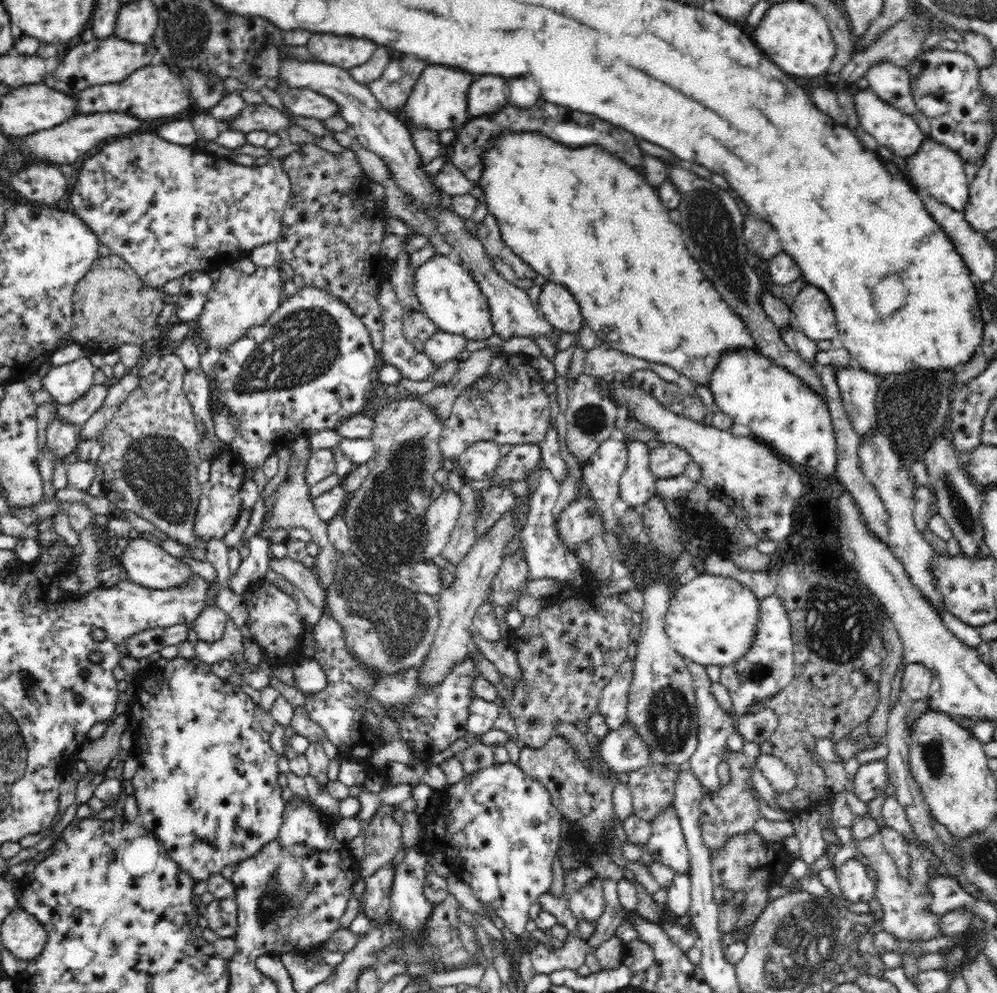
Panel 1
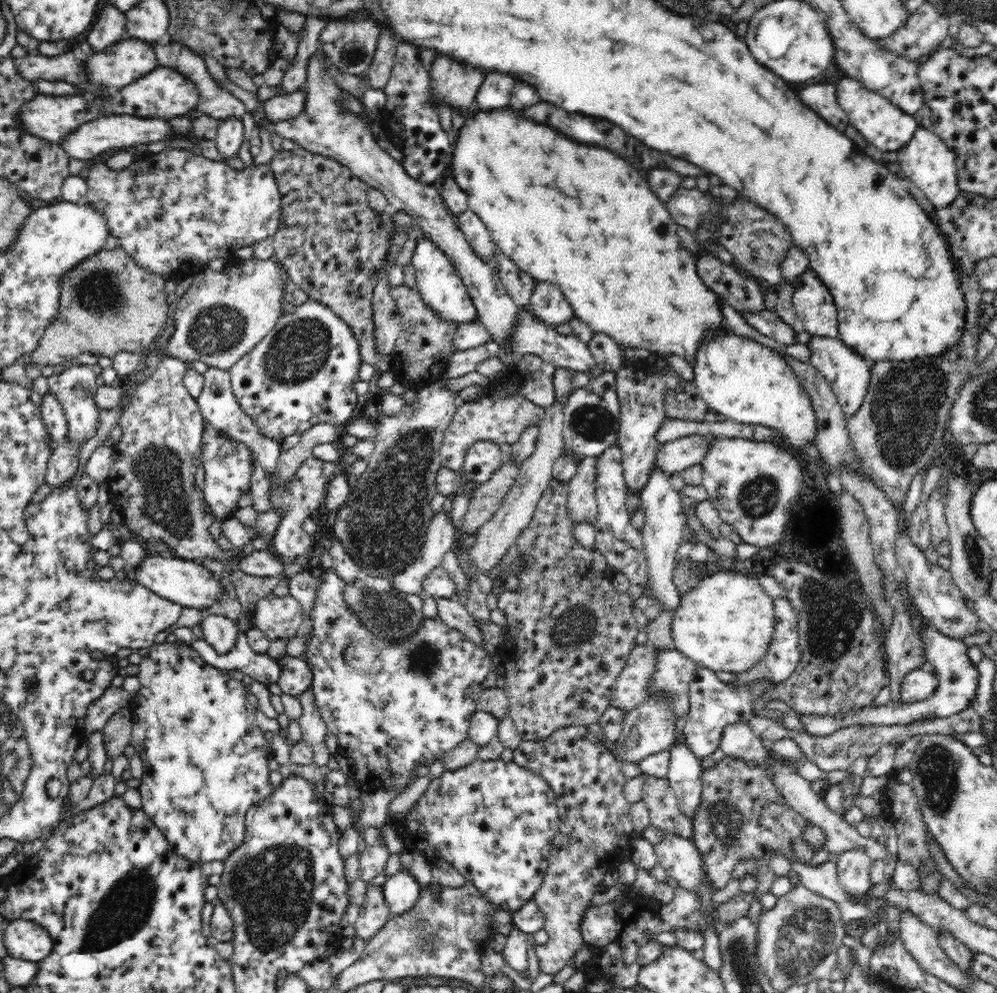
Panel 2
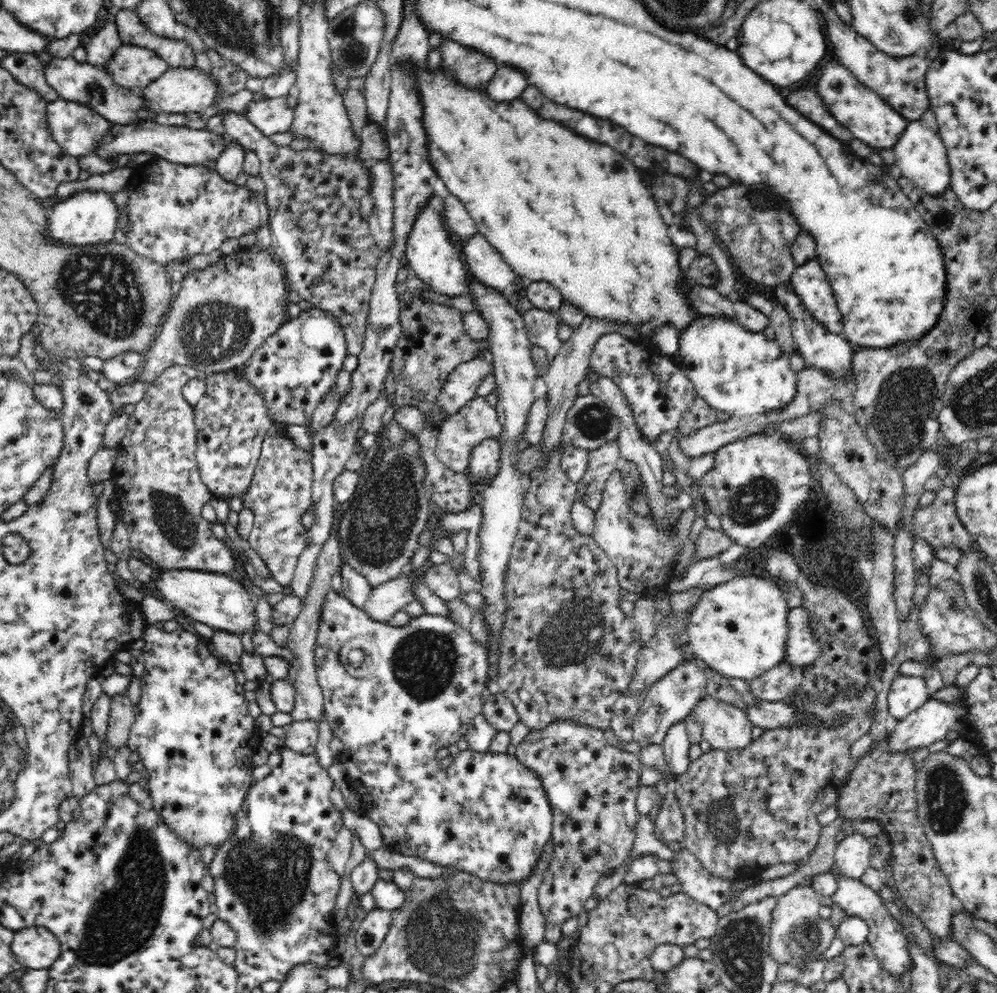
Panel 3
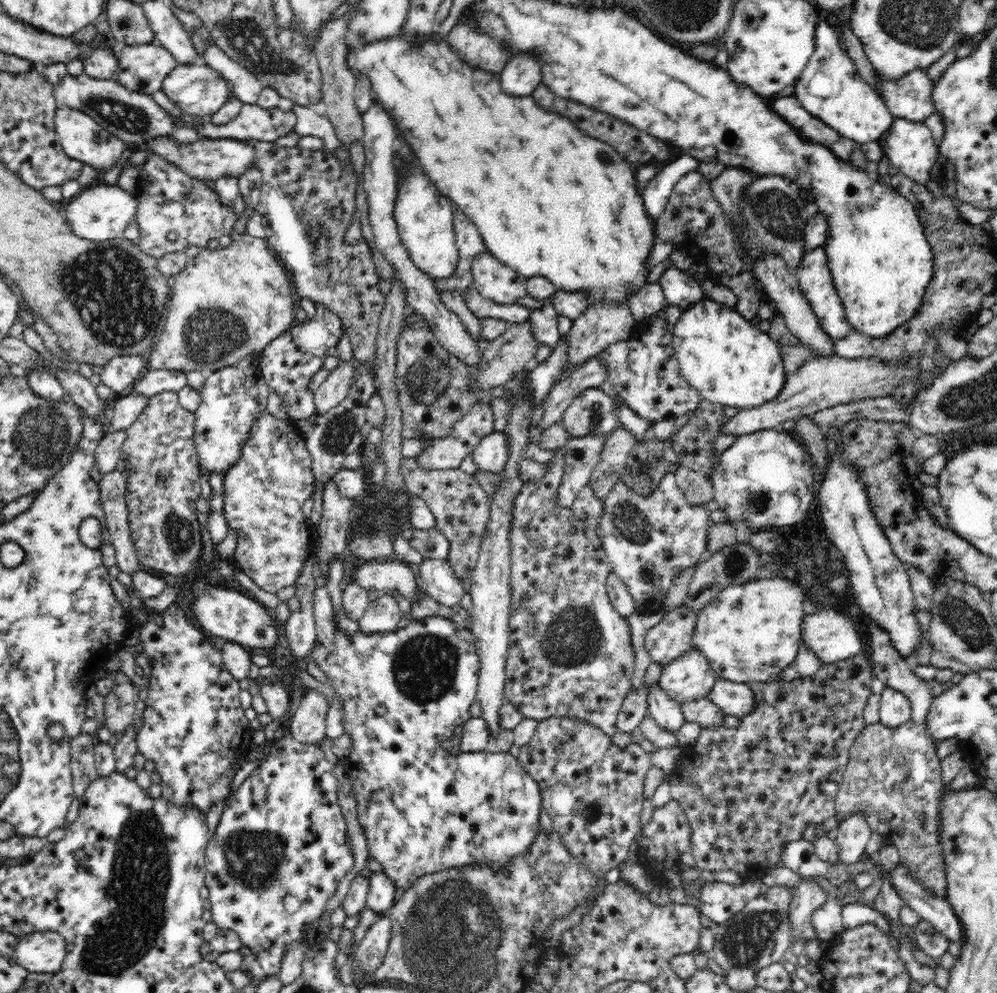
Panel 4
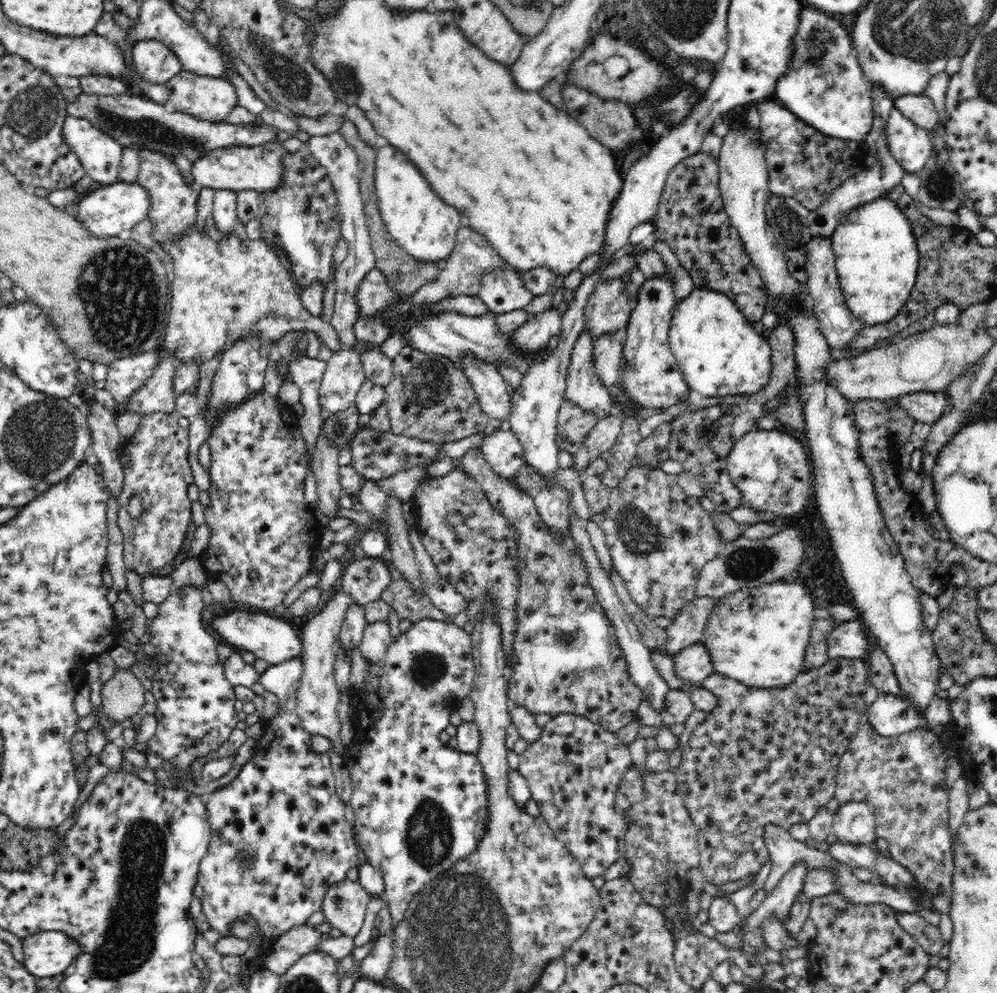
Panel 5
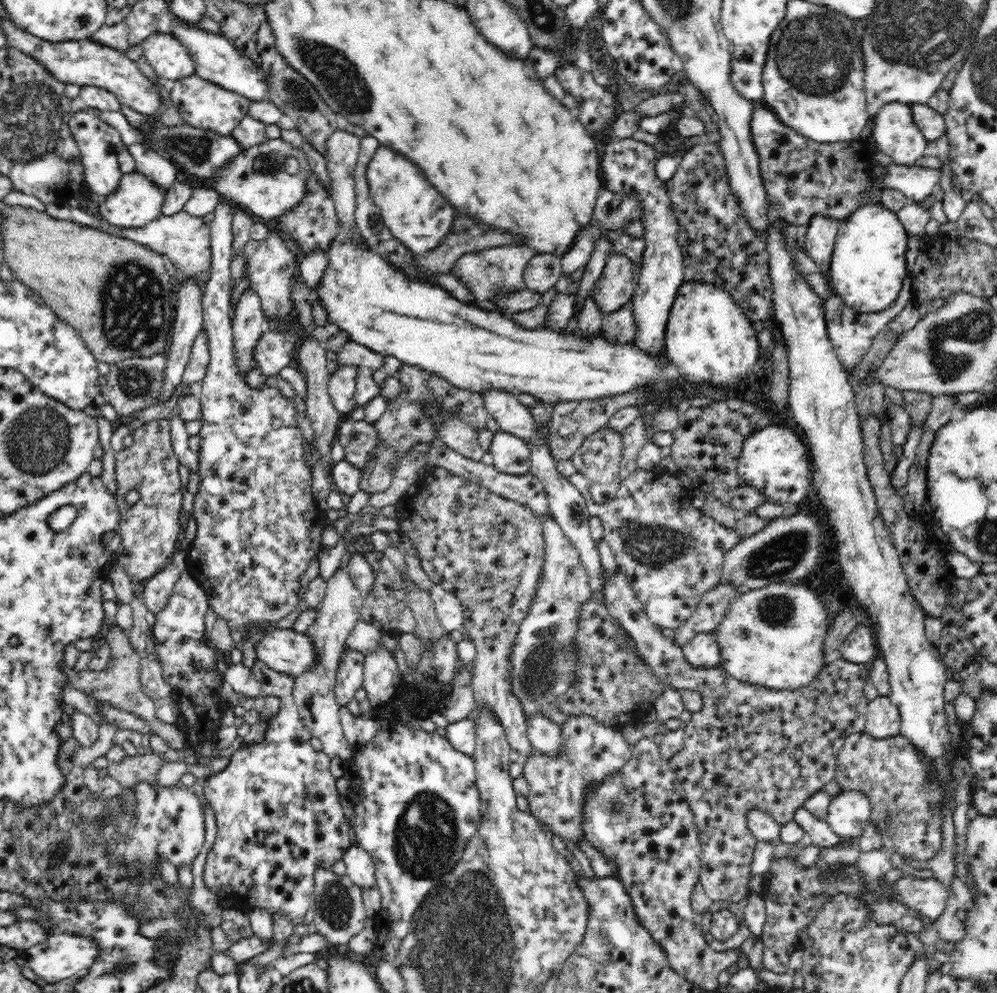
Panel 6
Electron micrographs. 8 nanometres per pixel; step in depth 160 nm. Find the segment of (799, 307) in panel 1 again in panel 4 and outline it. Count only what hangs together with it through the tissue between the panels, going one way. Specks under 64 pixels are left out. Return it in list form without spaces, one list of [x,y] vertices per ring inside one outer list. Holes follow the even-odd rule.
[[[816,246],[812,250],[805,251],[800,264],[794,268],[799,287],[808,299],[810,306],[813,308],[815,315],[820,321],[820,326],[824,332],[833,340],[846,338],[852,331],[853,326],[848,322],[845,315],[845,308],[841,298],[837,293],[833,278],[828,266],[827,254],[822,246]]]

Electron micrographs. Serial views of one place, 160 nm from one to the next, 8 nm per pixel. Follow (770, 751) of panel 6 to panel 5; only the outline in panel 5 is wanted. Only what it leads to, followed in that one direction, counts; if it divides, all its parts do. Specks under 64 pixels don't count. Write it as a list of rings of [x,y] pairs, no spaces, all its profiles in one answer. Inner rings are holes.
[[[659,648],[650,649],[652,653],[652,662],[658,671],[658,674],[670,689],[680,689],[681,691],[689,691],[691,688],[702,687],[706,691],[714,694],[717,699],[717,706],[710,712],[707,712],[706,719],[698,723],[692,730],[690,739],[682,752],[681,762],[676,768],[673,768],[676,776],[679,791],[683,794],[686,808],[689,810],[693,823],[698,829],[699,839],[699,869],[705,876],[707,882],[720,886],[729,882],[736,882],[749,874],[756,875],[758,870],[768,862],[769,852],[766,849],[764,835],[764,826],[768,824],[776,824],[787,830],[796,824],[796,822],[808,823],[810,818],[814,816],[816,810],[820,806],[824,806],[832,796],[835,796],[836,788],[836,768],[840,758],[851,744],[852,738],[860,730],[863,724],[868,721],[868,704],[864,700],[866,689],[869,687],[869,672],[866,664],[860,659],[832,658],[825,662],[822,666],[807,669],[800,676],[796,677],[788,686],[774,688],[758,688],[754,686],[746,686],[733,678],[728,678],[718,672],[712,672],[708,678],[704,678],[698,686],[691,686],[685,680],[682,680],[675,669],[674,655],[660,650]]]

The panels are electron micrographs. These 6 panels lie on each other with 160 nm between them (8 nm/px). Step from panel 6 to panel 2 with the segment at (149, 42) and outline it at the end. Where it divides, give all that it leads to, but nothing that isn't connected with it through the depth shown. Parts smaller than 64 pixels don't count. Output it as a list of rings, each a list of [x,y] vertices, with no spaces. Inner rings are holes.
[[[129,39],[116,42],[99,53],[91,53],[84,57],[85,70],[88,72],[88,80],[96,86],[102,86],[110,90],[122,90],[132,85],[136,80],[152,73],[160,66],[156,55],[150,47],[150,43],[138,39]]]

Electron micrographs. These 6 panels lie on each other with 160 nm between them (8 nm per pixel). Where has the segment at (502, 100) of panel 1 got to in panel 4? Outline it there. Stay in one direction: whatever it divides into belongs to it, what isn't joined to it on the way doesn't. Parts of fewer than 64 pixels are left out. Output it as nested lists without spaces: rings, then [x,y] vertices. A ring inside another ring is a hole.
[[[528,52],[512,56],[506,68],[500,72],[500,84],[506,94],[531,96],[543,80],[543,66],[539,58]]]

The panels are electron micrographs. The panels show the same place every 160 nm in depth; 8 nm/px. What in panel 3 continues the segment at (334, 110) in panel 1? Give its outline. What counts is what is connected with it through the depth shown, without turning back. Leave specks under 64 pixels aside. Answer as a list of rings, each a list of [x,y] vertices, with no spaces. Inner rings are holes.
[[[285,95],[272,100],[249,99],[243,116],[261,134],[267,137],[282,134],[292,128],[295,120],[296,99]]]

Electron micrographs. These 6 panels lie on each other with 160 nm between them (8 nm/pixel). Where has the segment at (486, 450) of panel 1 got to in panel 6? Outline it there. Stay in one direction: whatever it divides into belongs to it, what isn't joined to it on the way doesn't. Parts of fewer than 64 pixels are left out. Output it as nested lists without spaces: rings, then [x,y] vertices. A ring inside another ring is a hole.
[[[501,431],[492,439],[489,449],[496,470],[514,476],[531,472],[531,450],[522,439]]]

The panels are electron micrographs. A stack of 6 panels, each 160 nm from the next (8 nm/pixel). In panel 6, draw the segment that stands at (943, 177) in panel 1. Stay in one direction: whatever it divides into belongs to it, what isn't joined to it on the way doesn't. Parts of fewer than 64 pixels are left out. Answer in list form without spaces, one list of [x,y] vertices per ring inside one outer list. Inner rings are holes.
[[[892,102],[880,108],[873,122],[872,143],[874,148],[888,155],[897,165],[908,166],[914,165],[923,156],[929,144],[913,122],[912,106],[902,102]]]

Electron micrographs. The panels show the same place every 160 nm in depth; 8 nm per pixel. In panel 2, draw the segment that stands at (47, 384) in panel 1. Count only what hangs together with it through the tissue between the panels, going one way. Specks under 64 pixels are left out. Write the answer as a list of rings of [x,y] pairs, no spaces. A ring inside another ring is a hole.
[[[69,364],[48,377],[49,392],[61,402],[68,421],[68,434],[66,434],[65,442],[76,445],[78,449],[81,449],[88,440],[94,438],[99,428],[100,408],[95,405],[96,376],[92,365]]]

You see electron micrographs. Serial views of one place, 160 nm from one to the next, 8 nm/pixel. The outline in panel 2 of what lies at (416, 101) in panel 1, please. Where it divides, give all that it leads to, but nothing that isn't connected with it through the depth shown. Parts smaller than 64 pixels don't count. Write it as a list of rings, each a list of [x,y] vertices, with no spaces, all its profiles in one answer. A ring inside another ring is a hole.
[[[438,54],[429,71],[430,87],[434,104],[441,102],[453,111],[471,110],[474,106],[478,90],[486,79],[487,72],[480,74],[476,70],[468,72],[451,56]]]

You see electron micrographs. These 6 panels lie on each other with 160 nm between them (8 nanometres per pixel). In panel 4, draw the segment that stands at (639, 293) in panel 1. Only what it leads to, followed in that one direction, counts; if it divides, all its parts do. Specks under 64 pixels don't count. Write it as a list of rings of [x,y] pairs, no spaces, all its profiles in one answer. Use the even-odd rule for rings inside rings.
[[[436,30],[424,38],[407,38],[402,31],[396,36],[366,42],[358,48],[347,46],[344,61],[346,61],[346,69],[350,69],[357,78],[368,78],[374,90],[373,105],[381,106],[391,117],[396,136],[400,136],[411,147],[417,166],[423,169],[423,173],[432,181],[432,184],[436,185],[440,194],[456,204],[458,210],[468,216],[478,233],[482,235],[484,244],[494,258],[526,278],[536,275],[545,276],[558,290],[570,292],[581,290],[596,301],[625,302],[634,288],[640,288],[646,284],[646,274],[649,270],[644,268],[644,262],[650,256],[650,249],[655,243],[655,223],[647,218],[643,197],[636,193],[633,178],[634,165],[620,156],[612,146],[586,136],[584,132],[576,128],[576,124],[570,118],[558,116],[556,112],[548,112],[540,108],[536,100],[530,96],[504,94],[500,88],[500,78],[496,74],[468,66],[458,56],[453,46],[450,46],[446,36],[436,36]]]

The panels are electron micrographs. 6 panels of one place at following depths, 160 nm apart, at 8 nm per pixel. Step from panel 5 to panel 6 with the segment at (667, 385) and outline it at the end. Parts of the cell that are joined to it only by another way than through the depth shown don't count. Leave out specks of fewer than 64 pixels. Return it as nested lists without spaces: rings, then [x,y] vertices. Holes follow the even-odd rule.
[[[631,137],[609,140],[601,157],[600,180],[606,190],[636,197],[641,208],[641,222],[644,228],[644,252],[640,258],[640,276],[631,298],[632,310],[637,326],[634,344],[650,355],[664,355],[664,328],[676,291],[686,281],[684,276],[684,255],[679,243],[678,217],[674,211],[666,185],[657,175],[654,167],[660,157],[652,146],[635,141]]]

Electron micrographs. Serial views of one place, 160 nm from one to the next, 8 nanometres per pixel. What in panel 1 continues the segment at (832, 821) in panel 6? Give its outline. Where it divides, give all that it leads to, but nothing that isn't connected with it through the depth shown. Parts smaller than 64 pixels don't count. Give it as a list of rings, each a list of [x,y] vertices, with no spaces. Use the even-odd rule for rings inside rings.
[[[858,855],[834,870],[840,890],[850,903],[868,902],[874,898],[876,883],[870,878],[866,869],[865,861]]]

